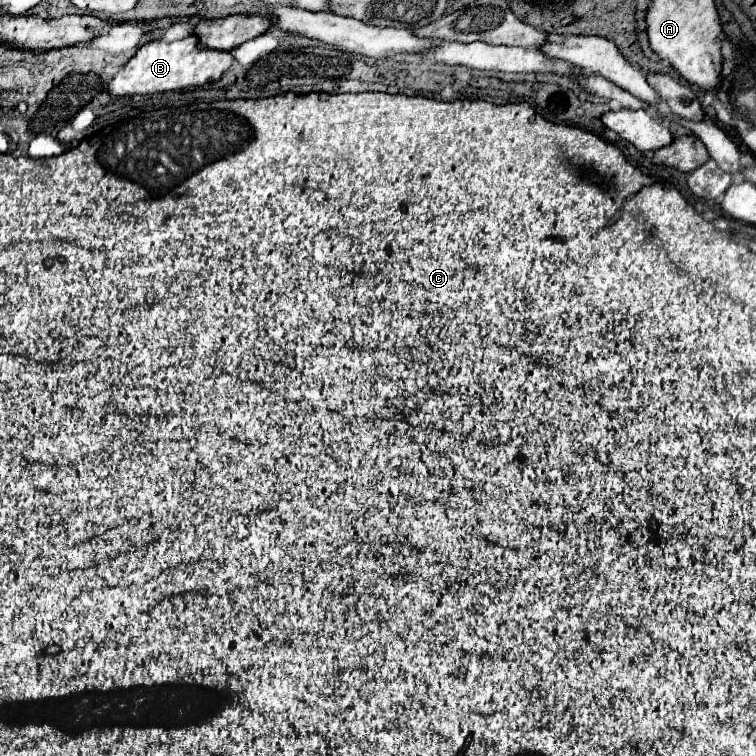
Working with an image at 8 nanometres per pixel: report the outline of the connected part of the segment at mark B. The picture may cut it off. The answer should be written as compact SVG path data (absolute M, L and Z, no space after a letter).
M189 35L181 41L151 41L143 45L131 61L115 75L109 83L109 95L127 97L127 95L151 95L165 91L179 91L185 87L199 87L211 81L219 81L221 75L231 67L233 57L225 51L201 49L199 41Z

